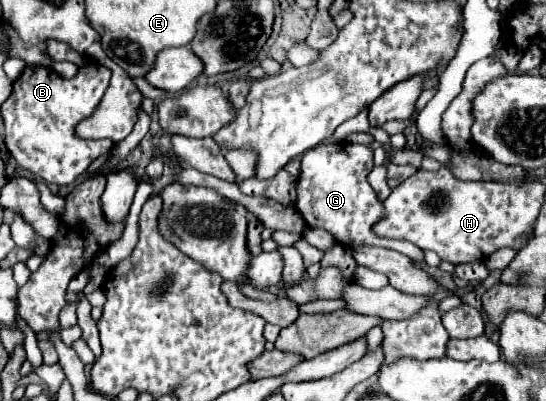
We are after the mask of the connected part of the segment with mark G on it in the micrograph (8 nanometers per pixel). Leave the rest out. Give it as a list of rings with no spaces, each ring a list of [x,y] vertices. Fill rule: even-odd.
[[[319,144],[303,154],[301,160],[301,174],[297,180],[297,210],[301,212],[303,220],[311,228],[325,228],[329,230],[339,244],[345,246],[381,246],[391,248],[413,262],[423,262],[425,254],[421,248],[407,244],[403,240],[387,240],[379,238],[371,232],[371,224],[383,216],[383,204],[379,202],[375,190],[367,182],[367,174],[373,170],[373,150],[363,144]]]

